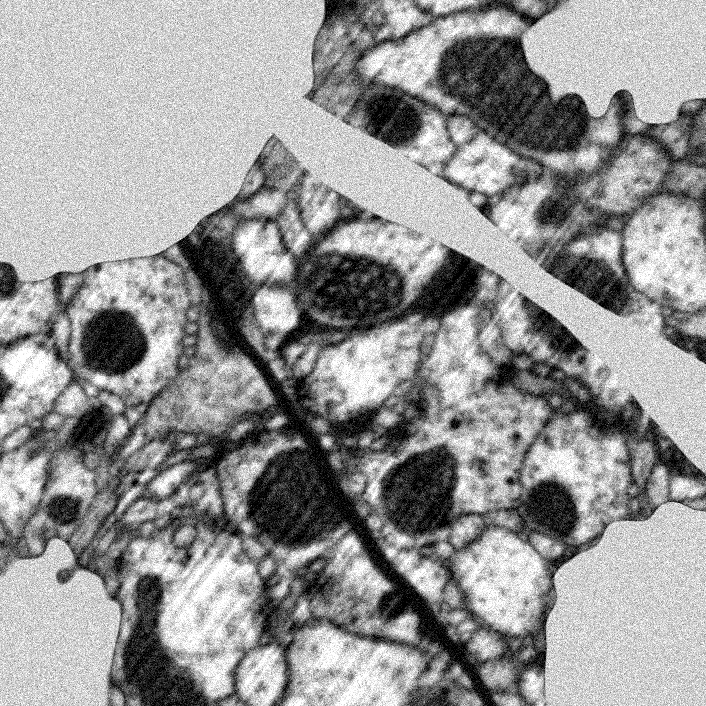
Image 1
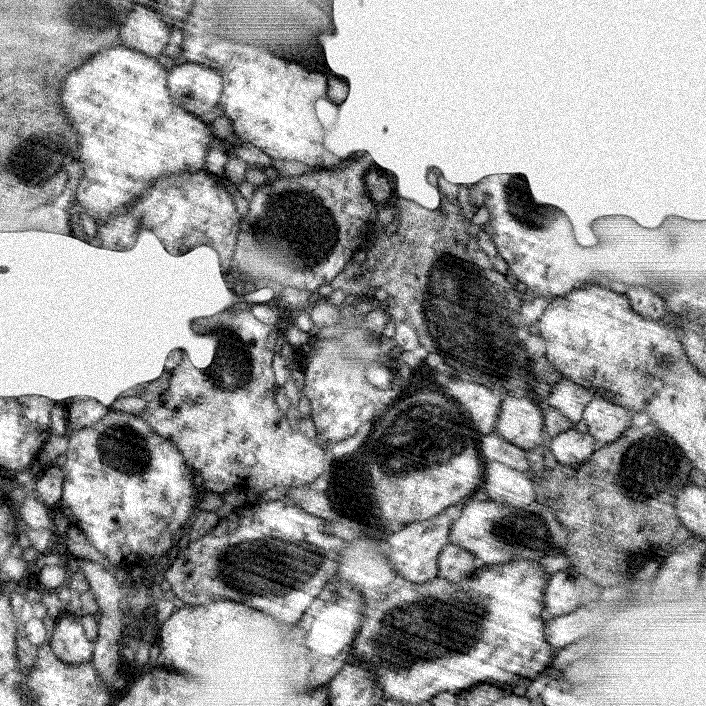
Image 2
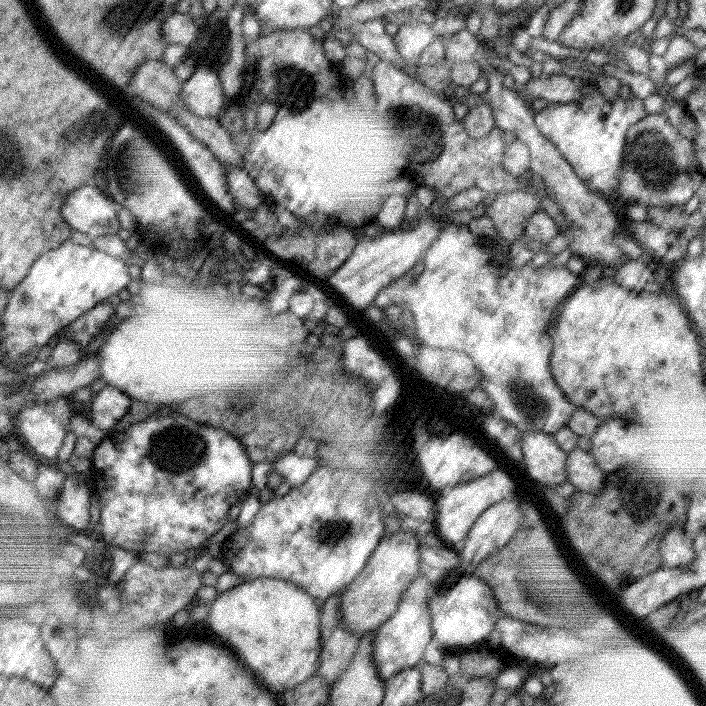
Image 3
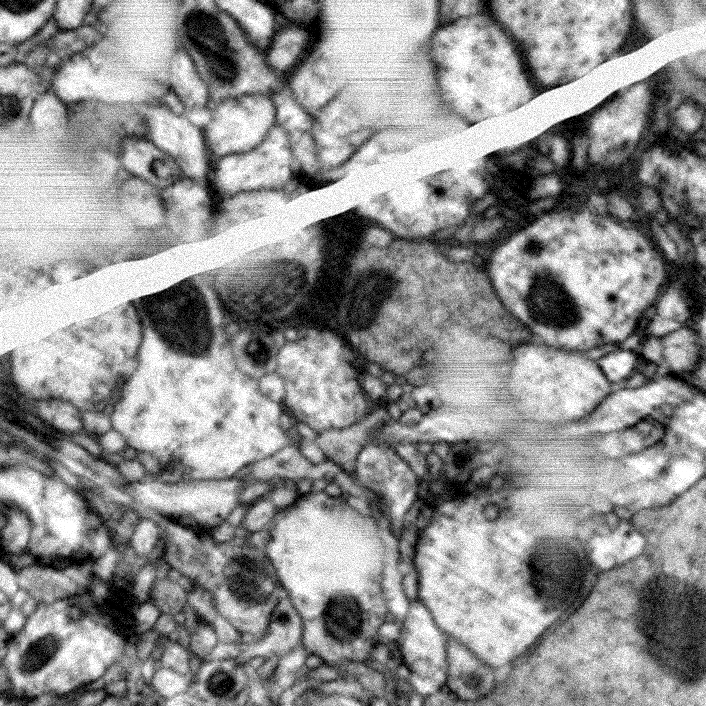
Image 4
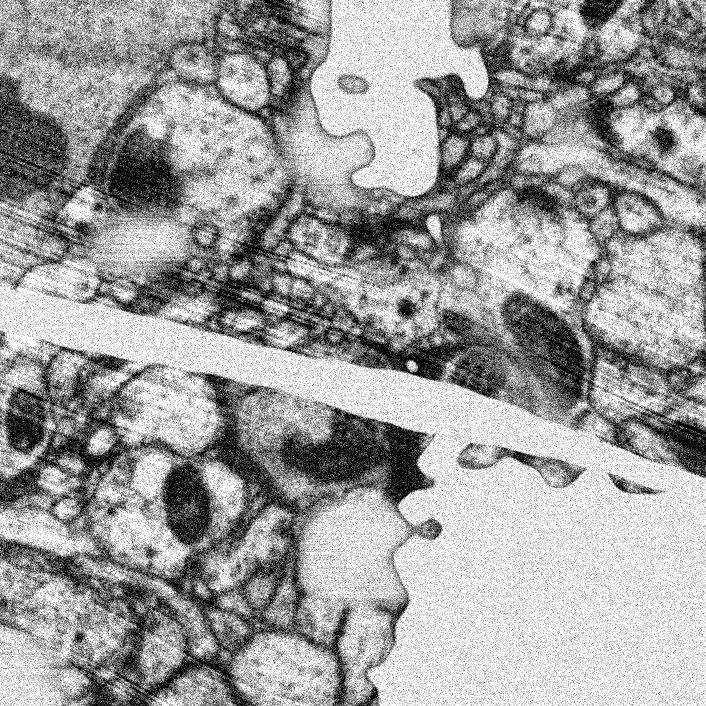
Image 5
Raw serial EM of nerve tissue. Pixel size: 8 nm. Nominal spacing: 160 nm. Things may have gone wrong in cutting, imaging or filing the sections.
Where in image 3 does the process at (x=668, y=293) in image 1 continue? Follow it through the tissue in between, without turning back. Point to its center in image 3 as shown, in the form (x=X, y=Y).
(x=275, y=626)

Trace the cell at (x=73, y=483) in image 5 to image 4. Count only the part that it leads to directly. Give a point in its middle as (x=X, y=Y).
(x=680, y=351)

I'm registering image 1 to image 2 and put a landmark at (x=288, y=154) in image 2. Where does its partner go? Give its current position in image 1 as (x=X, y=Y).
(x=245, y=552)

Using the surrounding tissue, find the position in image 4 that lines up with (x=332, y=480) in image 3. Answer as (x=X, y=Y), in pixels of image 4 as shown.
(x=423, y=231)

